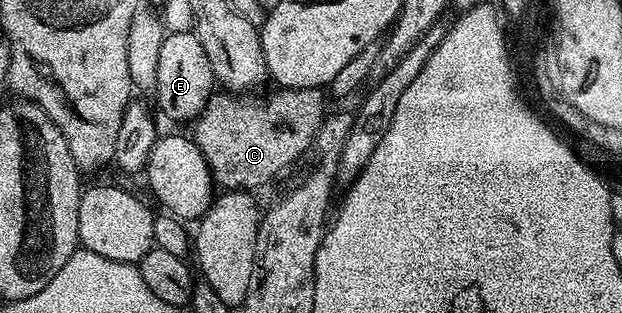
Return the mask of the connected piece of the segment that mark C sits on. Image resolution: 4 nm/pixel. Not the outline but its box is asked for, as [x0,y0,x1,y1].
[190,87,326,190]

